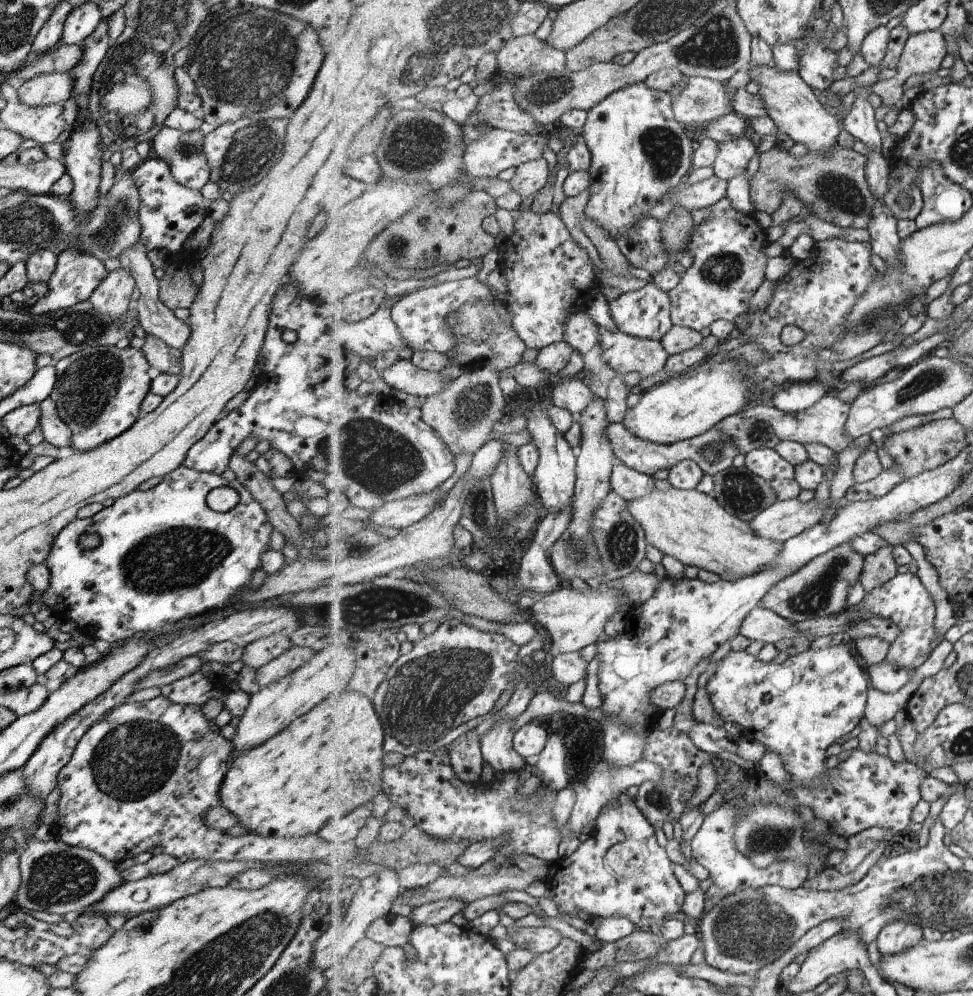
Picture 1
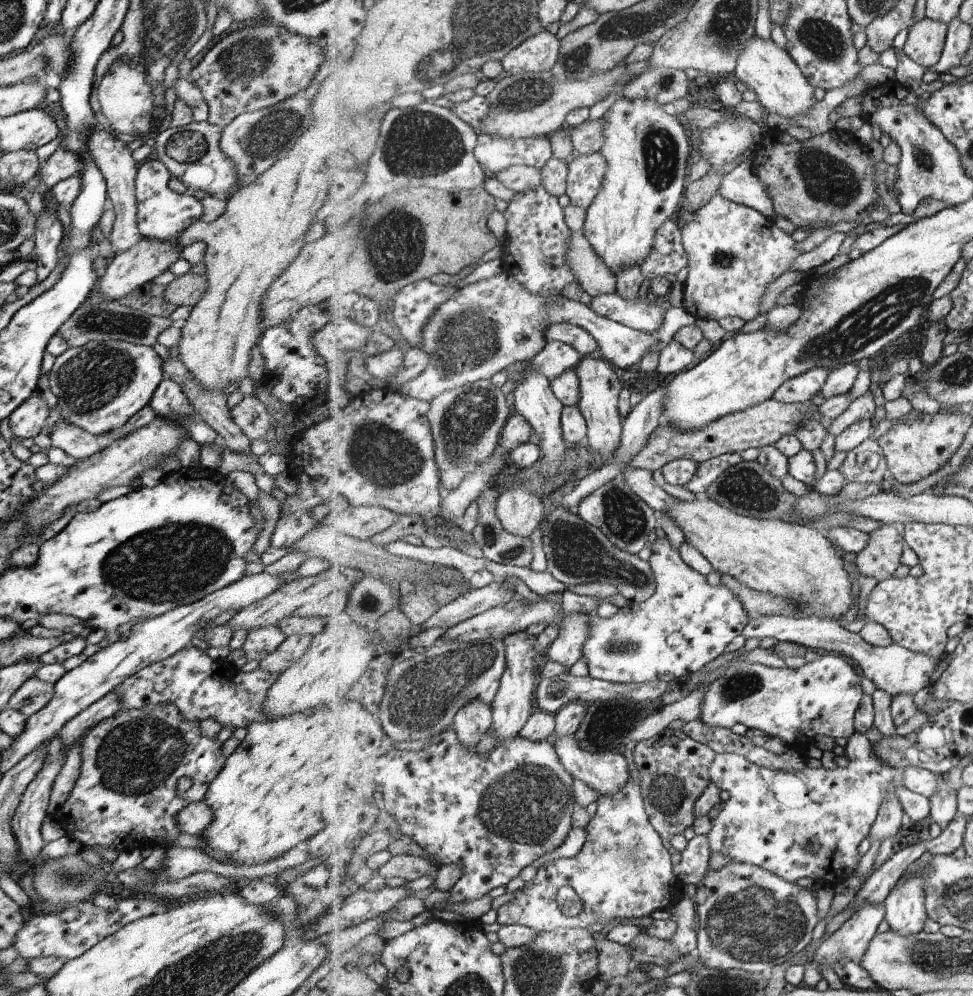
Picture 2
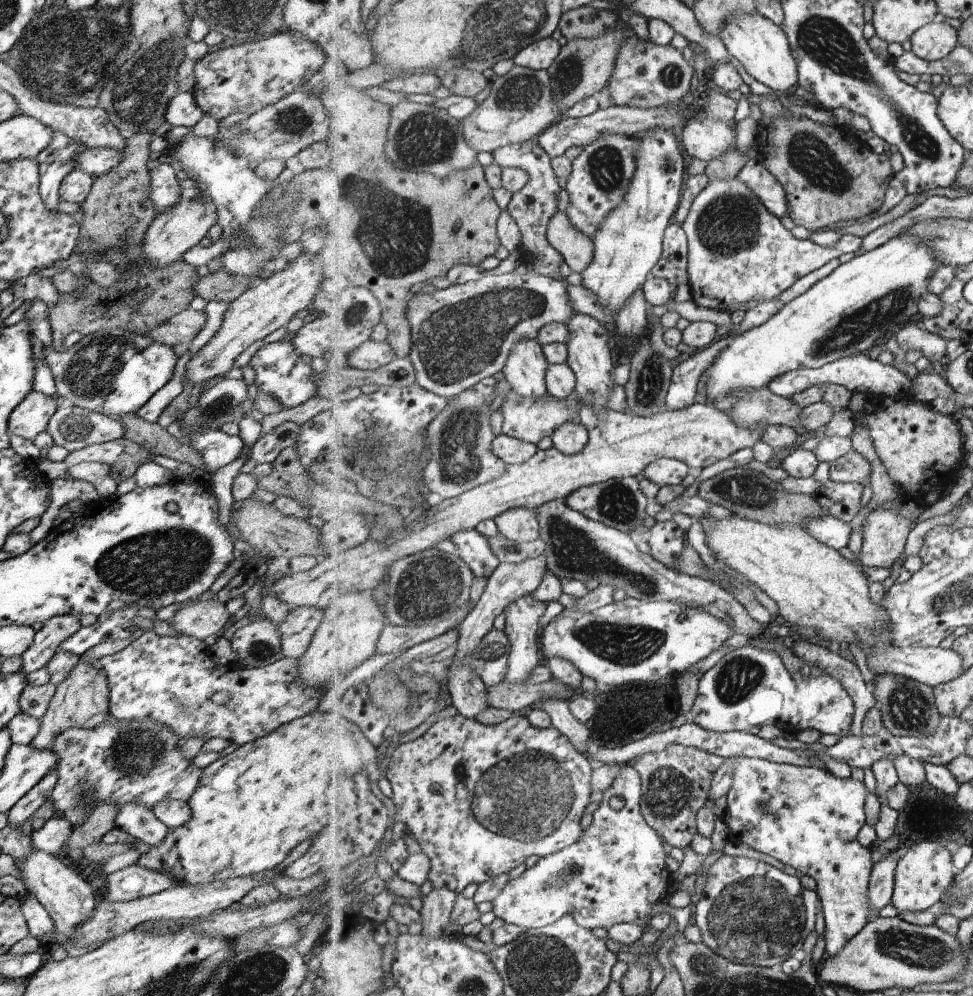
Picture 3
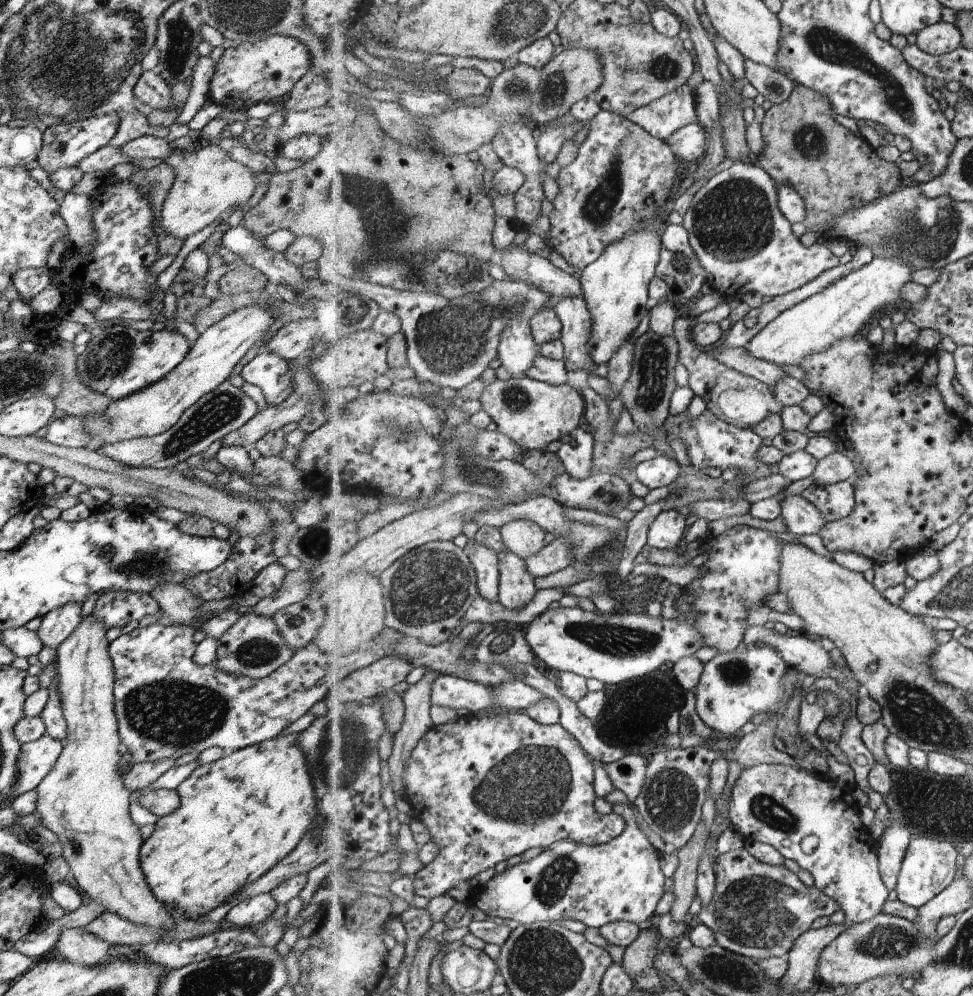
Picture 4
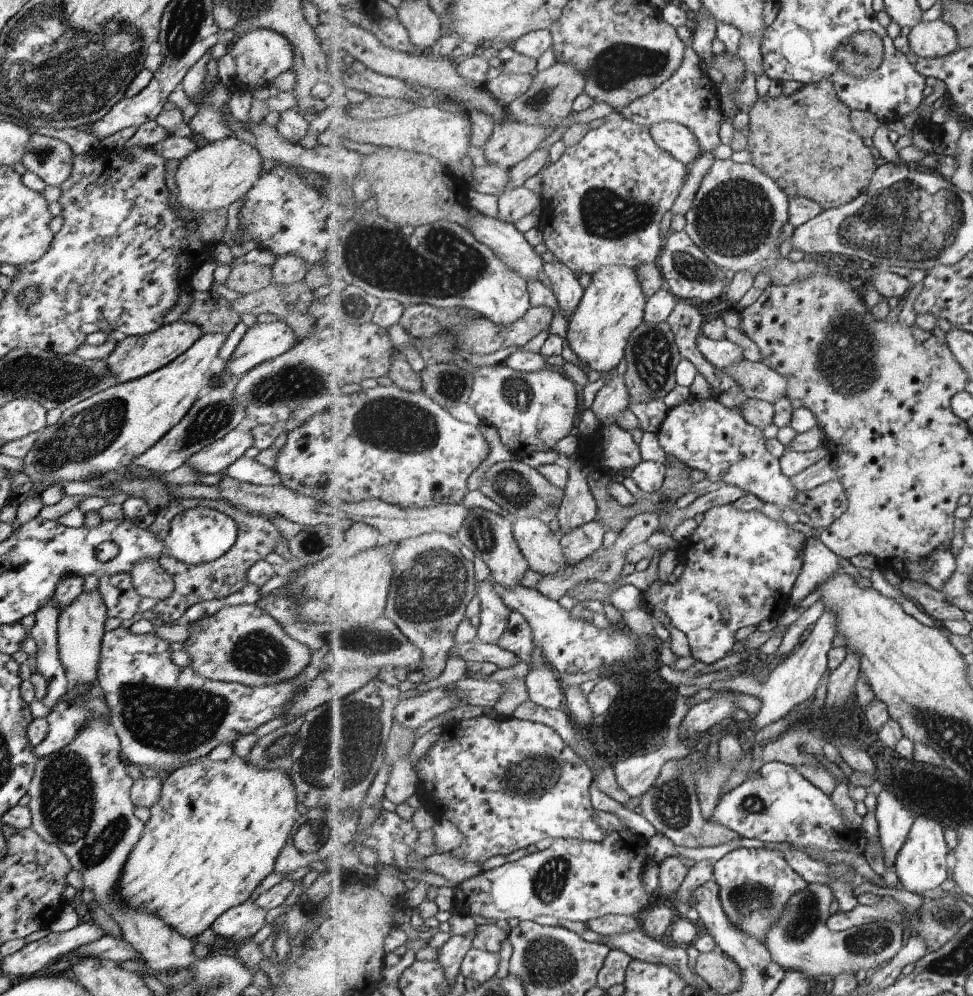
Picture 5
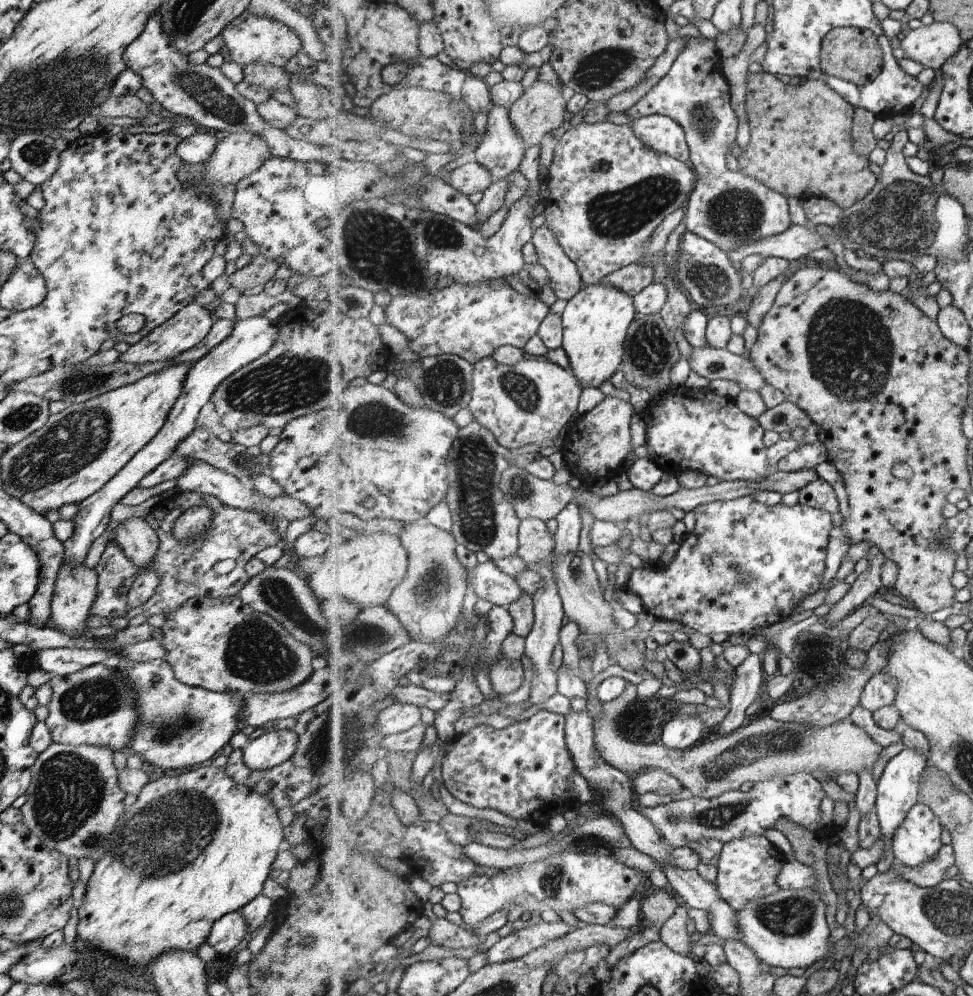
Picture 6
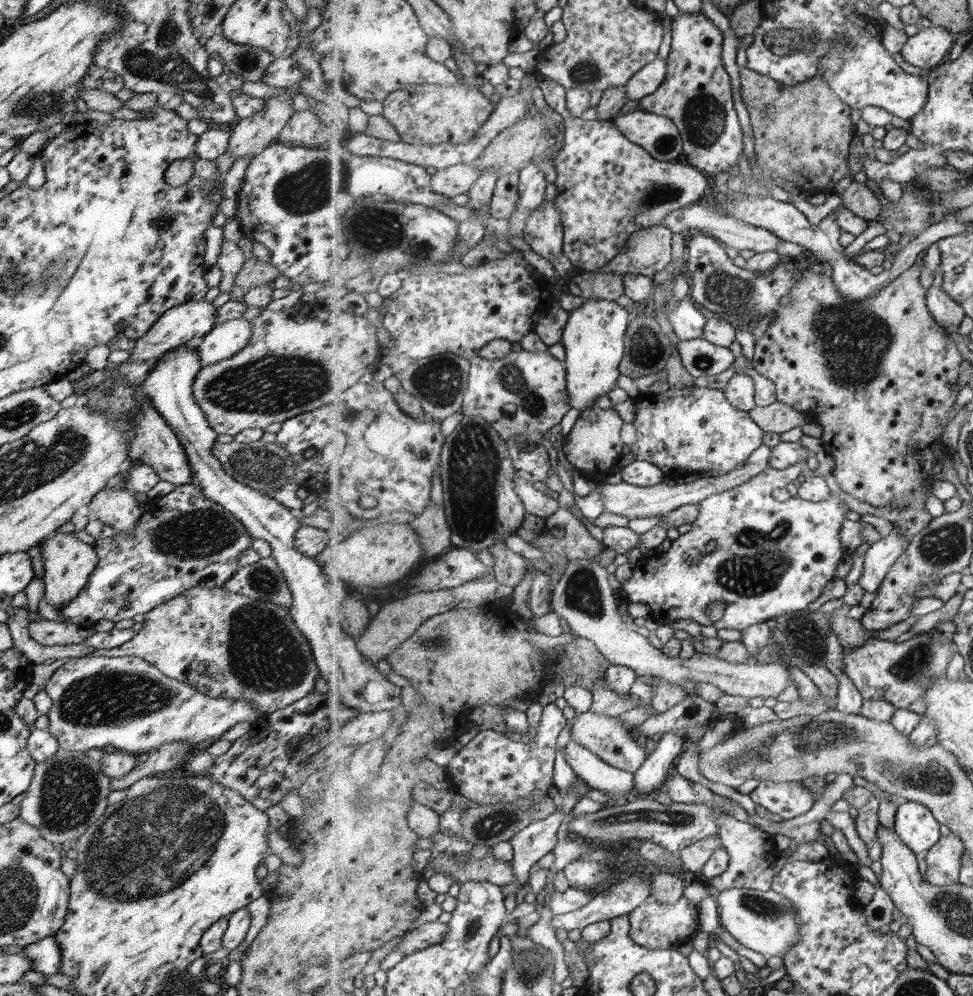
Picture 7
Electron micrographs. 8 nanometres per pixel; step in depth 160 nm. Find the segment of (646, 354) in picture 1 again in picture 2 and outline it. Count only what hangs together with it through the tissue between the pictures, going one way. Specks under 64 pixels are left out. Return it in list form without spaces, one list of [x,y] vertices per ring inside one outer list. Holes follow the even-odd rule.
[[[502,270],[499,274],[496,274],[494,277],[489,277],[488,279],[482,279],[475,283],[471,283],[470,285],[466,285],[461,289],[458,289],[457,292],[449,299],[446,300],[442,305],[439,305],[438,311],[435,311],[435,314],[432,316],[432,319],[425,325],[423,329],[423,342],[420,344],[419,348],[423,349],[426,353],[430,354],[430,361],[428,367],[425,369],[425,372],[414,378],[412,381],[405,383],[401,386],[397,387],[400,393],[404,395],[409,395],[410,397],[415,397],[421,400],[432,401],[434,398],[449,392],[450,390],[455,390],[456,388],[461,388],[469,383],[474,383],[475,381],[483,380],[491,380],[497,372],[501,372],[501,370],[505,370],[507,366],[511,366],[511,364],[515,364],[515,362],[523,362],[529,361],[535,358],[539,351],[542,350],[544,345],[543,338],[543,330],[547,329],[549,326],[555,323],[571,323],[583,328],[587,329],[587,332],[590,332],[595,340],[598,342],[598,346],[600,351],[602,352],[602,356],[605,360],[608,360],[613,366],[616,366],[620,369],[632,369],[636,370],[639,362],[643,360],[643,356],[653,348],[653,346],[658,346],[658,348],[663,350],[673,339],[675,339],[675,335],[679,330],[683,327],[689,325],[693,325],[693,322],[697,322],[697,317],[694,314],[691,314],[684,306],[682,307],[669,307],[666,312],[666,319],[664,320],[663,326],[652,333],[646,333],[645,331],[638,331],[632,329],[631,327],[625,326],[620,322],[615,322],[614,320],[608,319],[607,317],[602,317],[595,309],[592,309],[588,304],[583,304],[583,302],[579,302],[578,300],[572,300],[571,298],[567,298],[562,293],[549,293],[548,295],[544,295],[543,293],[534,293],[531,292],[525,285],[518,283],[518,280],[511,276],[507,271]]]

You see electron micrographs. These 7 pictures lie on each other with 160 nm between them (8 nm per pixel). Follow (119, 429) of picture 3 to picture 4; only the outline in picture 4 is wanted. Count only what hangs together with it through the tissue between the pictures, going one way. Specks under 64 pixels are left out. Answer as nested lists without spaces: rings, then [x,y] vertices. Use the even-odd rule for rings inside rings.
[[[67,415],[62,420],[49,421],[42,439],[60,447],[84,448],[90,436],[82,429],[82,418]]]

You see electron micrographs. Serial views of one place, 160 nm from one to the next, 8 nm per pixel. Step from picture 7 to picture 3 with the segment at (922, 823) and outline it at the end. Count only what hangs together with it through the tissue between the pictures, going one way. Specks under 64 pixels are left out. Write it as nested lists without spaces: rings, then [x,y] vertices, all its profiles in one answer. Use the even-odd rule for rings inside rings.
[[[935,840],[914,844],[903,853],[902,859],[898,862],[891,904],[898,912],[919,912],[937,908],[947,890],[951,888],[956,875],[957,871],[953,866],[949,849],[945,848],[945,843]]]

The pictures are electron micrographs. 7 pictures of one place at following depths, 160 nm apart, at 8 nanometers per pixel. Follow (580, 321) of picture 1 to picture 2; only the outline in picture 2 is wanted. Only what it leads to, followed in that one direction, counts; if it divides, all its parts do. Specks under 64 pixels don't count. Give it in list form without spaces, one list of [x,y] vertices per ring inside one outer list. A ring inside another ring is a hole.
[[[555,323],[549,326],[544,341],[563,341],[576,348],[583,356],[597,350],[598,342],[586,328],[571,323]]]

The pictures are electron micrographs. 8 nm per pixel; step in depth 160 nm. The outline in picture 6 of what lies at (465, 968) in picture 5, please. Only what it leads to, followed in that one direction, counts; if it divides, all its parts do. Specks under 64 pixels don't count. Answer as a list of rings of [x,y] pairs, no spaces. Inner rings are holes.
[[[565,920],[538,923],[512,931],[487,951],[487,964],[507,962],[529,954],[532,950],[562,938],[575,930]]]

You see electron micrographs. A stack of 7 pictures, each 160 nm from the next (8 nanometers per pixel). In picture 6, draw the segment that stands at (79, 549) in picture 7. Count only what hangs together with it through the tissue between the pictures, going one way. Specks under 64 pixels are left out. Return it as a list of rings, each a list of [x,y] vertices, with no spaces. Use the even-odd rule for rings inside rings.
[[[61,563],[56,572],[53,592],[50,598],[50,618],[53,619],[57,631],[67,633],[69,636],[78,637],[83,630],[83,622],[91,615],[89,612],[91,603],[96,595],[96,572],[94,568],[88,568],[85,563],[76,564],[74,567],[67,563]]]

